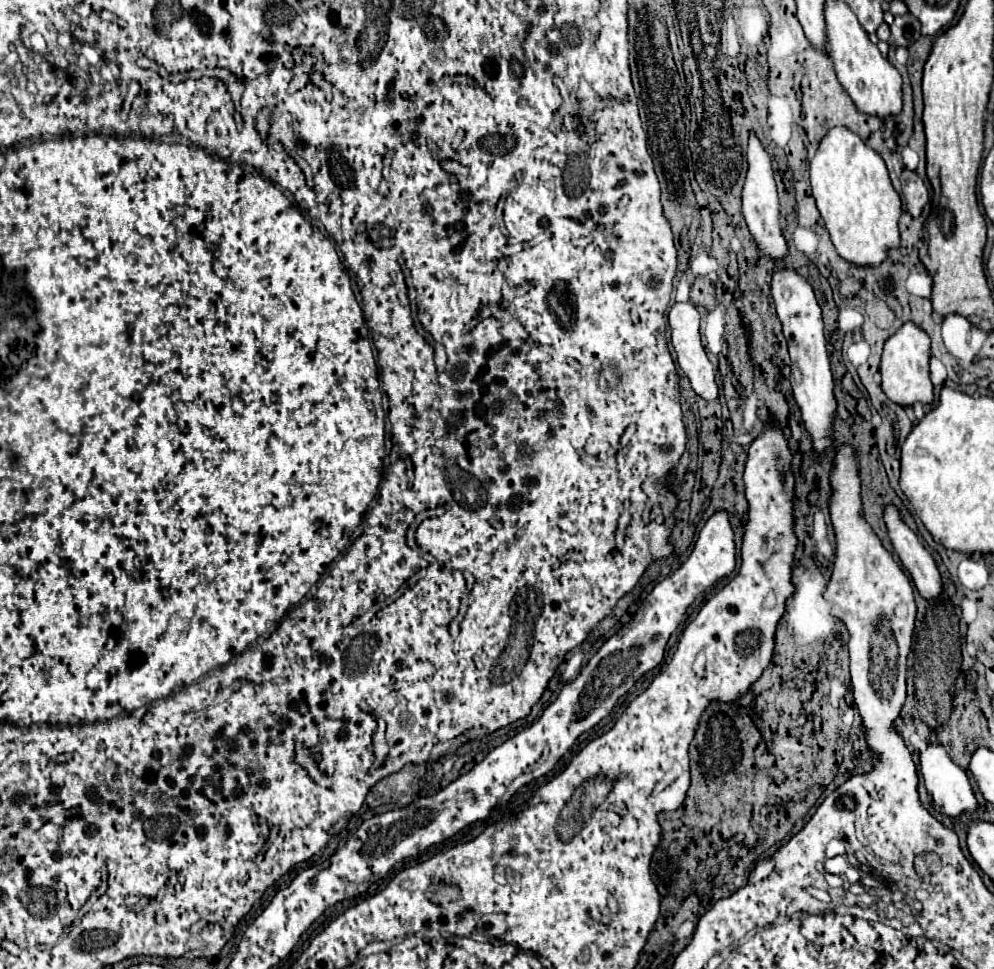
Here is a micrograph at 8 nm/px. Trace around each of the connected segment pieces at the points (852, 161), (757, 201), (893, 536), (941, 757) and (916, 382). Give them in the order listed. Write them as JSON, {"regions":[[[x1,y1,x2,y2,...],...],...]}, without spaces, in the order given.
{"regions":[[[846,126,830,128,826,136,820,140,820,148,810,162,810,182,812,182,812,196,816,198,818,210,824,218,830,238,844,260,856,266,878,266,888,256,890,248,898,248,900,244,898,218,902,214,900,196,890,182,882,156,876,150,872,150,858,134,854,134]],[[750,132,748,136,748,176,744,182,744,190,742,190,742,212,746,218,746,224,752,232,752,236,756,238,760,250,768,256,768,258,784,258,786,256,786,240,782,236,780,230,780,214,778,214,778,194,776,194,776,182,774,182,774,174,772,174,772,158,770,154,764,150,764,144,760,142,760,138]],[[896,506,884,508,884,522,888,528,888,538,900,556,902,566,910,572,910,578,924,598,936,598,942,592,940,572,936,568,930,552,920,544,918,536,904,524]],[[928,742,928,744,920,750,920,774,922,774,922,778,924,778,924,784,926,784,928,794,930,794,930,798,932,798,932,806,934,806,934,810,938,810,940,814,946,814,946,816,954,818,954,816,958,816,958,814,962,814,962,812,968,812,968,810,976,810,976,808,978,808,966,772,950,760,948,750,946,750,942,744,938,744,938,742]],[[904,322,884,344,882,364,880,364,880,374,882,374,880,386,884,394,900,406,914,406,916,402,932,404,934,388,930,382,928,360,930,360,930,336,914,322]]]}

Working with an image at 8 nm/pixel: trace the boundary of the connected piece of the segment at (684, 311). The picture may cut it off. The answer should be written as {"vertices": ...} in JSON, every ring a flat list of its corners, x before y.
{"vertices":[[684,302,684,304,674,304,668,312,668,320,670,320,670,330,672,330,672,346,676,350,678,356,678,364,682,368,682,372,688,376,692,390,702,396,704,400,716,400,718,396,718,386,714,382,714,368,702,348,700,342,700,314,696,310,696,306,692,302]]}

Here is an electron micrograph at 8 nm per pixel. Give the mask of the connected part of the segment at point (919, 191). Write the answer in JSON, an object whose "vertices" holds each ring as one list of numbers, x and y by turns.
{"vertices":[[906,170,900,174,900,182,902,182,902,194,906,198,906,210,918,218,924,204,930,200,930,194,928,194,928,188,924,186,924,182,920,180,920,176,912,170]]}

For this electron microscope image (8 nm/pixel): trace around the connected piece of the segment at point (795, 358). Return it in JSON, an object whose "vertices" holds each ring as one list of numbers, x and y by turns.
{"vertices":[[784,268,772,274,772,300,778,312,778,318,784,328,784,338,788,340,790,352,790,382,794,390,796,404,800,406,804,426,808,428,816,452,824,452,830,446,830,428,836,412,836,398,834,398,834,380,830,372,830,360,826,350,824,338,824,324,822,324,822,310,816,302,814,290,810,282,794,268]]}

